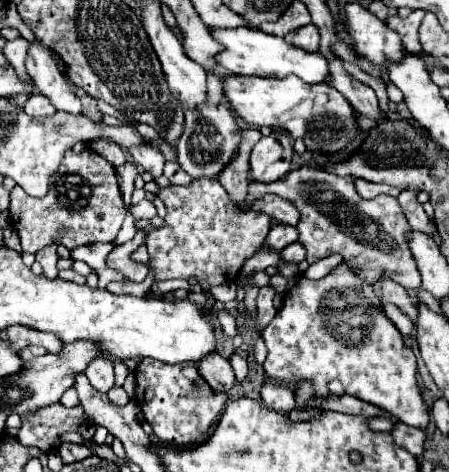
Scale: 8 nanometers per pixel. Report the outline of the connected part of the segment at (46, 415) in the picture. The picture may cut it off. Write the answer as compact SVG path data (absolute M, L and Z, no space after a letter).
M62 404L46 406L36 412L30 412L22 418L22 428L18 430L18 440L26 446L38 446L42 452L58 450L62 444L60 436L64 432L78 430L80 418L84 410L82 406L76 408L64 408Z

